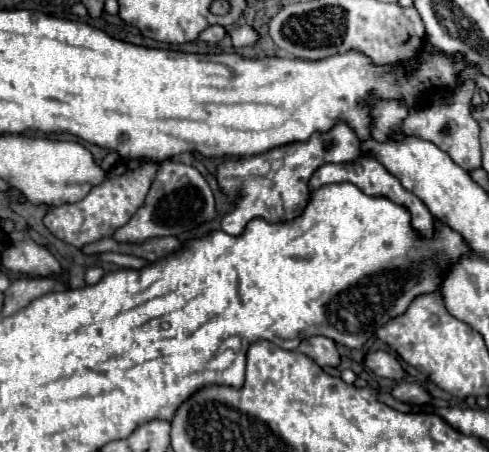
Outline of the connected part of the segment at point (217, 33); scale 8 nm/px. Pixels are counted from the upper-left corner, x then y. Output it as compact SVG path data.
M208 26L206 30L200 32L198 40L204 40L204 42L208 42L208 44L216 44L216 42L220 42L224 36L226 36L226 30L224 30L222 26Z

